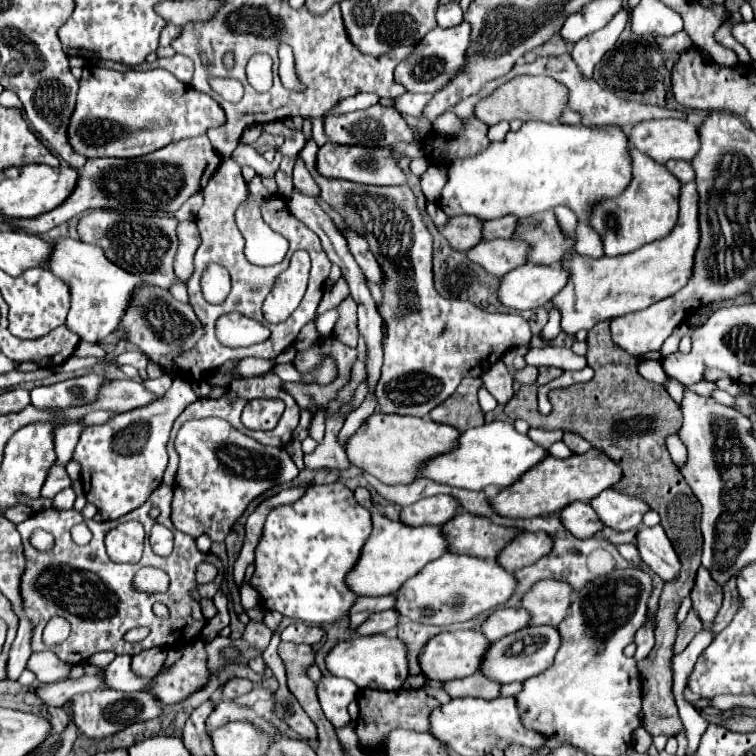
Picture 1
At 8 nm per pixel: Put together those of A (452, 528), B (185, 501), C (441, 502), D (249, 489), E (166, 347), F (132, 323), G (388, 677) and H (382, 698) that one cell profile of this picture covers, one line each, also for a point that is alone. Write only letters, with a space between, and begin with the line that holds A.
A
B D
C
E F
G
H

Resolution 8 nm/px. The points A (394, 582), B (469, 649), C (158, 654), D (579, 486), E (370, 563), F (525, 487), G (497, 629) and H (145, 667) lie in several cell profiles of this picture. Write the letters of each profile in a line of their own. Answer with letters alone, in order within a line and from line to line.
A E
B
C H
D F
G

